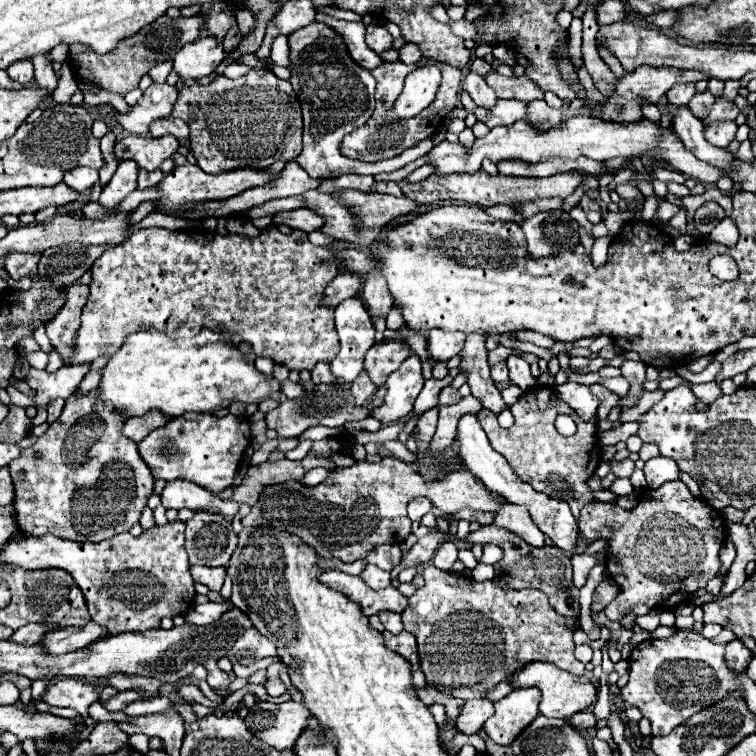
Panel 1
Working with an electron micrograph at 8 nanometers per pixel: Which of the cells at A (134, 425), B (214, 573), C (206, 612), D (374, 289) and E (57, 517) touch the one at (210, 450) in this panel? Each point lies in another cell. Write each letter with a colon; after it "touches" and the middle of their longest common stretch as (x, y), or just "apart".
A: touches (152, 430)
B: apart
C: apart
D: apart
E: touches (144, 462)

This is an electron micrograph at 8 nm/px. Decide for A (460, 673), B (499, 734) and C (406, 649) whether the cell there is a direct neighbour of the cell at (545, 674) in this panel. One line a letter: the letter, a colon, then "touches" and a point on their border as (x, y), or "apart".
A: touches (555, 666)
B: touches (537, 688)
C: apart

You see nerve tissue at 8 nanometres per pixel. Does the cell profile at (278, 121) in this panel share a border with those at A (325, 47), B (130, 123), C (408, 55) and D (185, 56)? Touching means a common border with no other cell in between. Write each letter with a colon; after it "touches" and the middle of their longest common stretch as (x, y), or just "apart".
A: touches (302, 117)
B: touches (175, 103)
C: apart
D: touches (193, 81)

